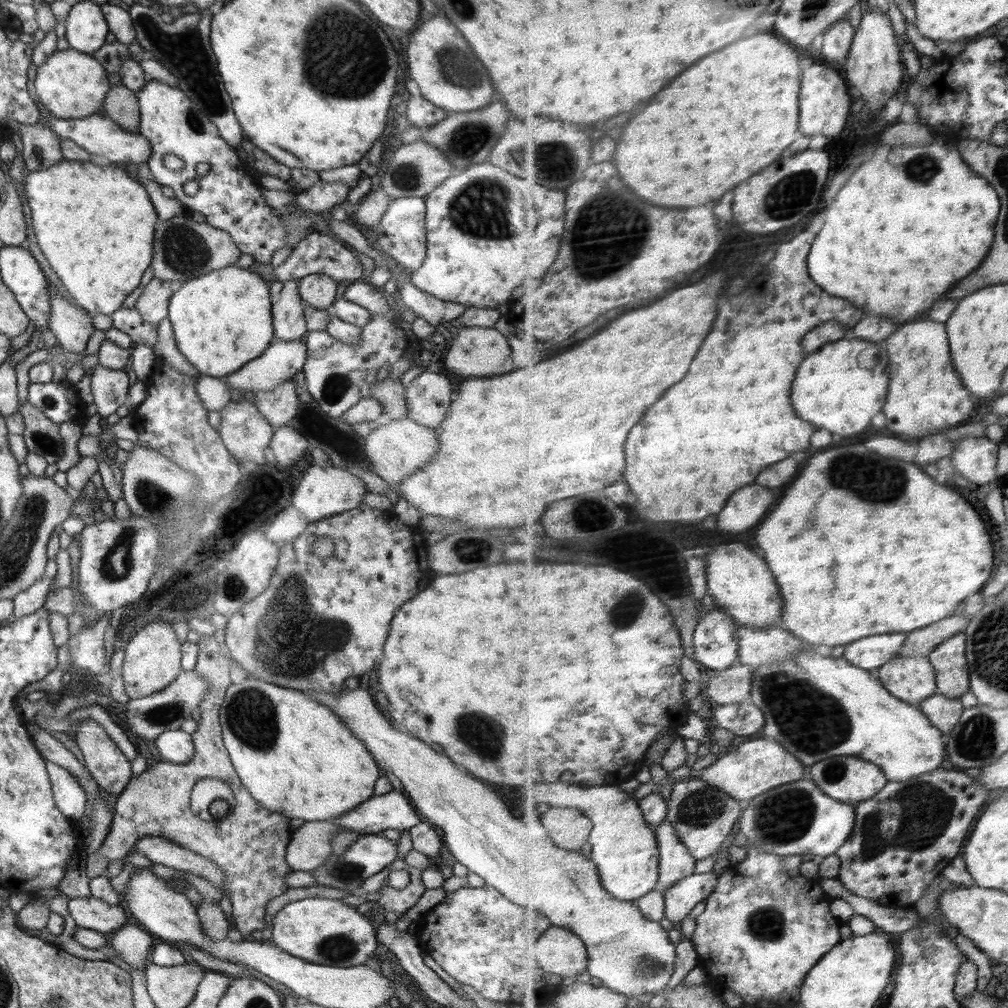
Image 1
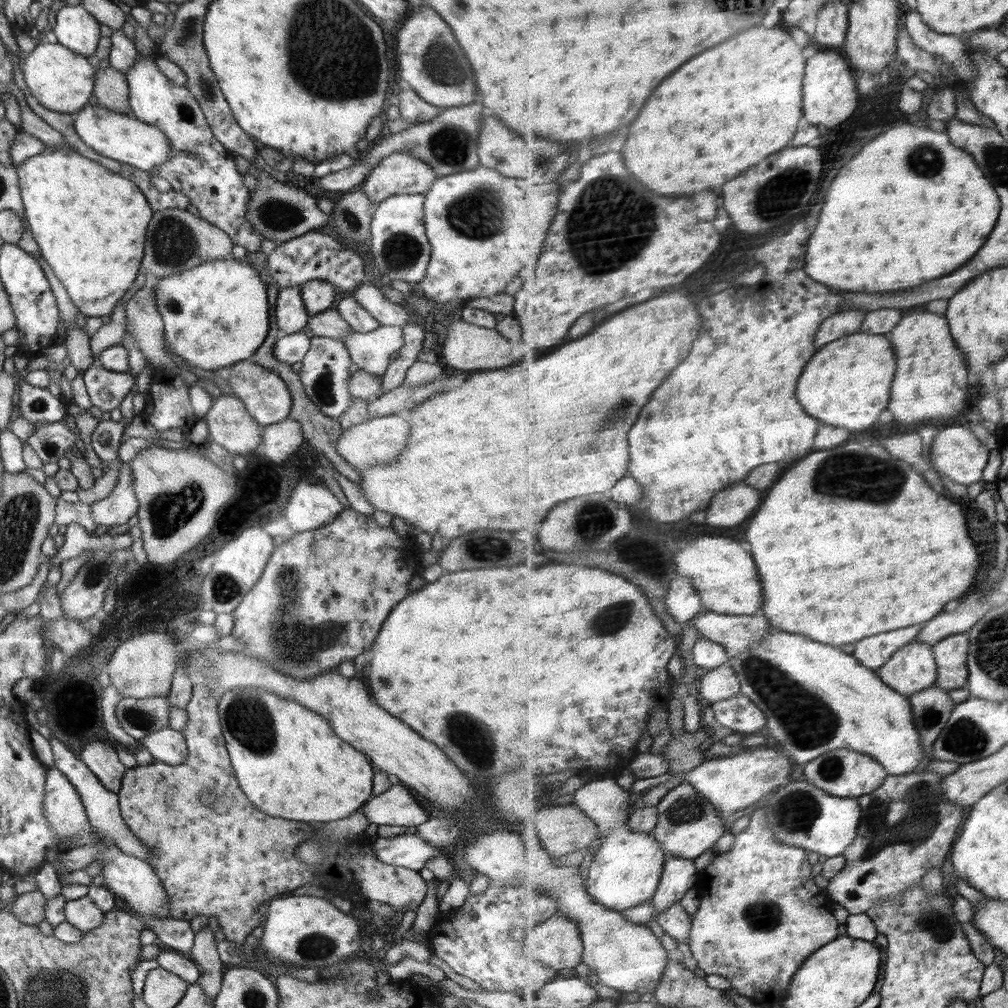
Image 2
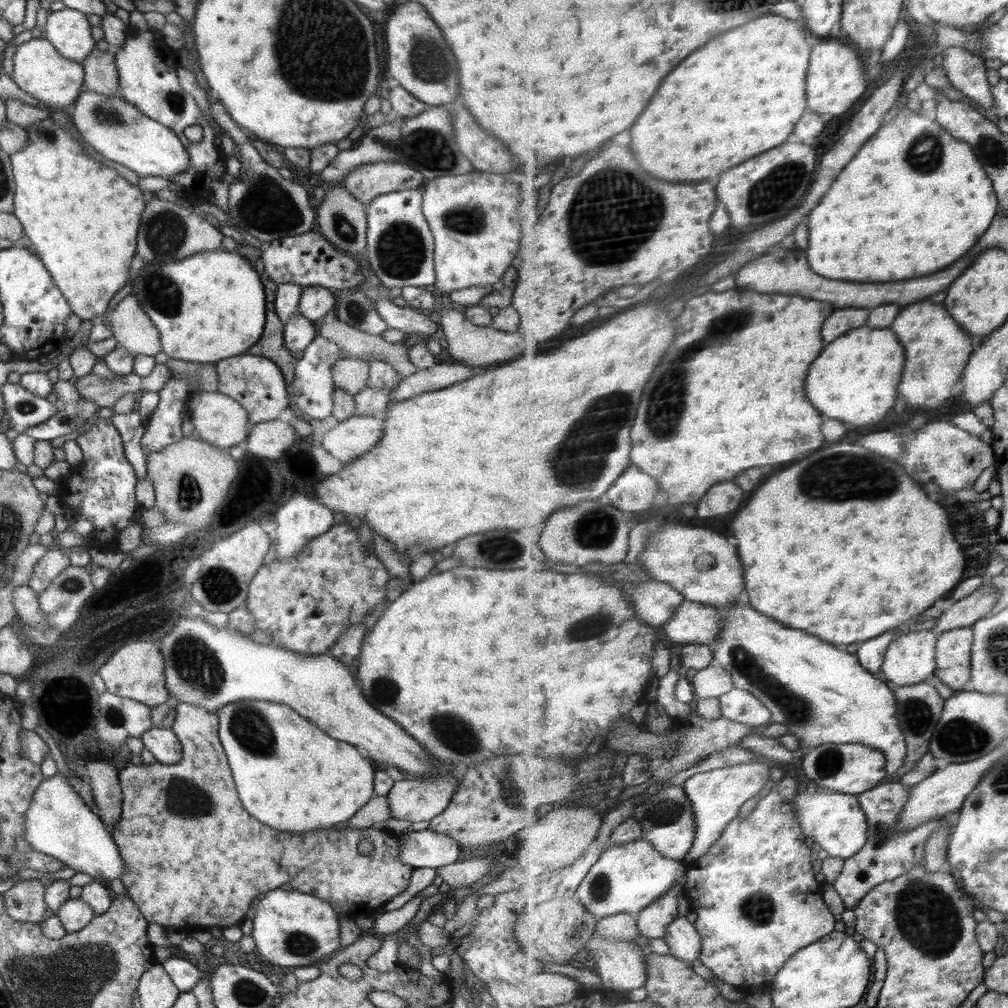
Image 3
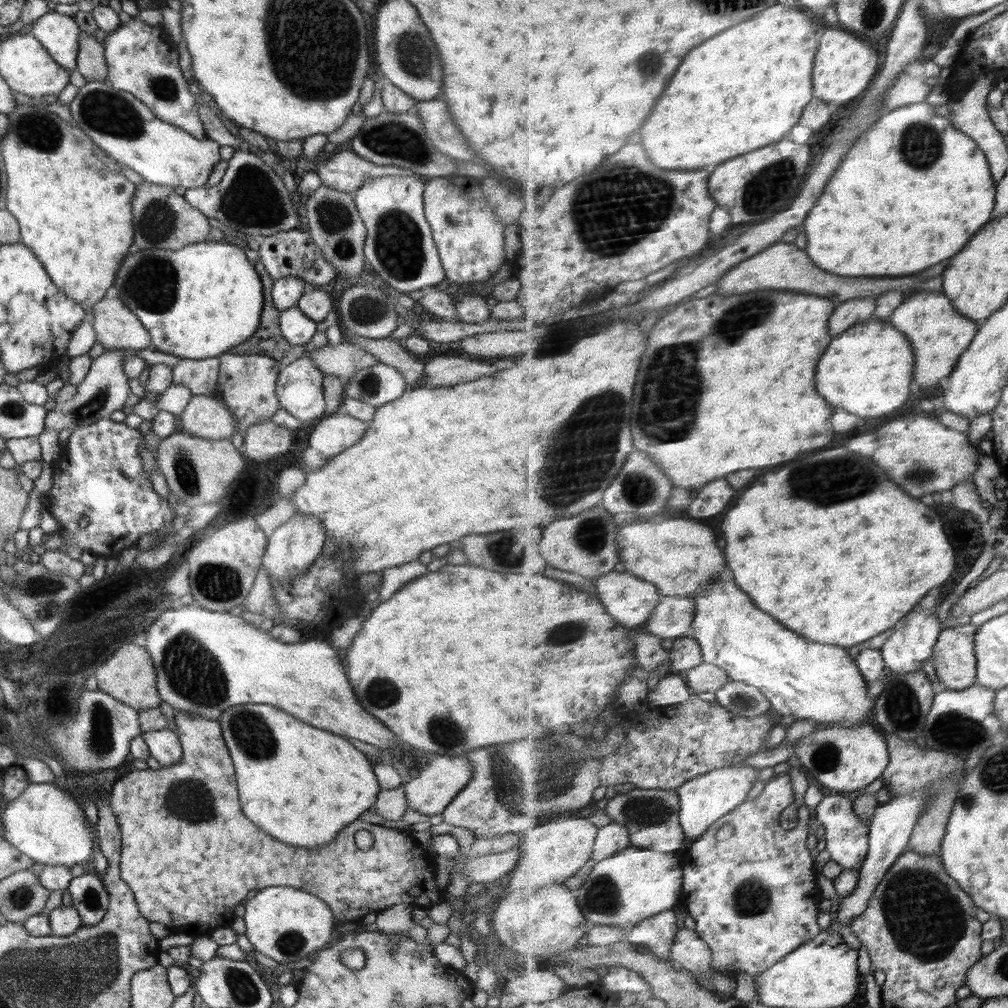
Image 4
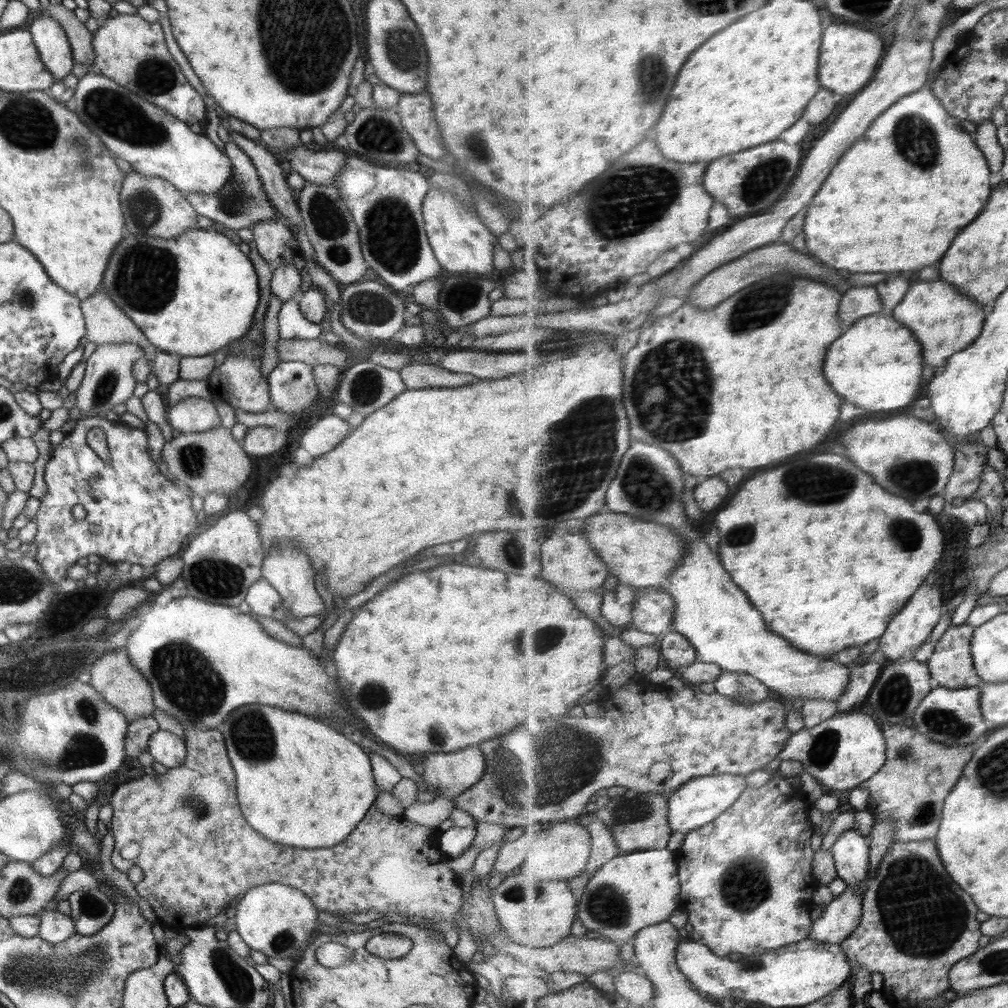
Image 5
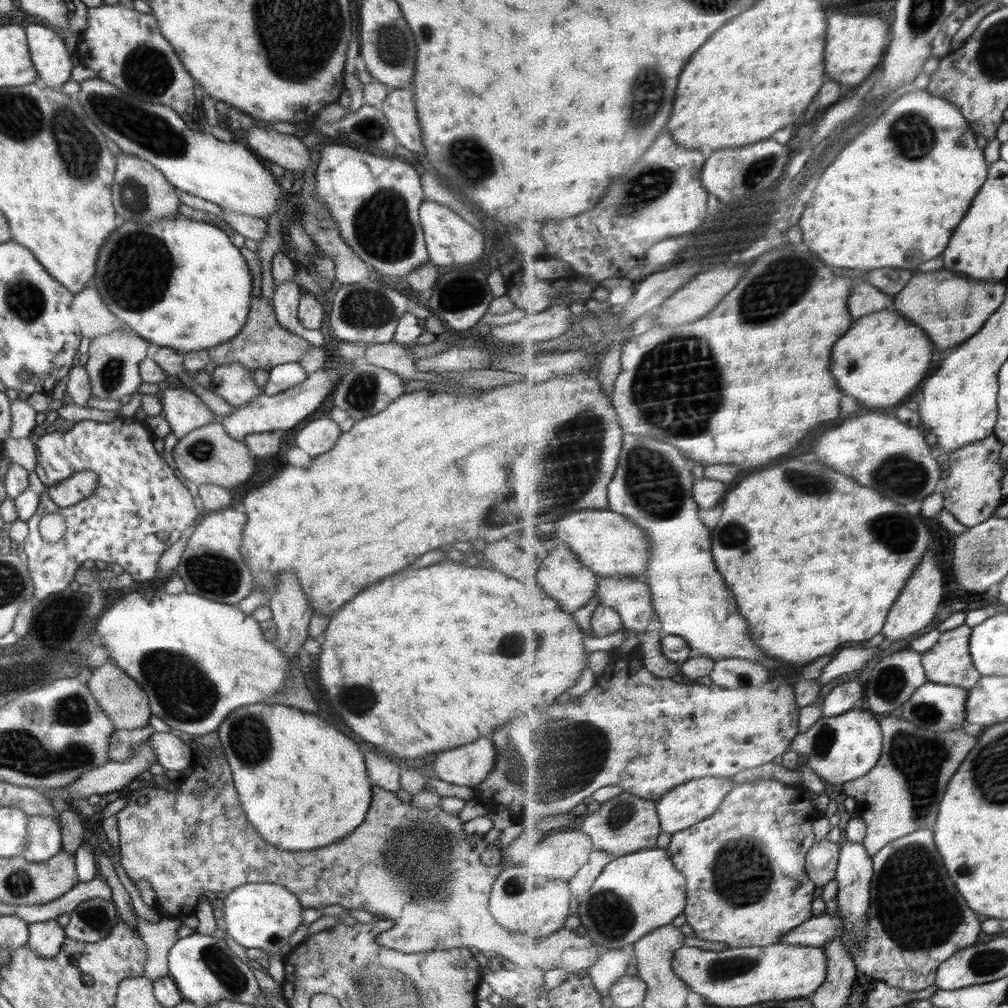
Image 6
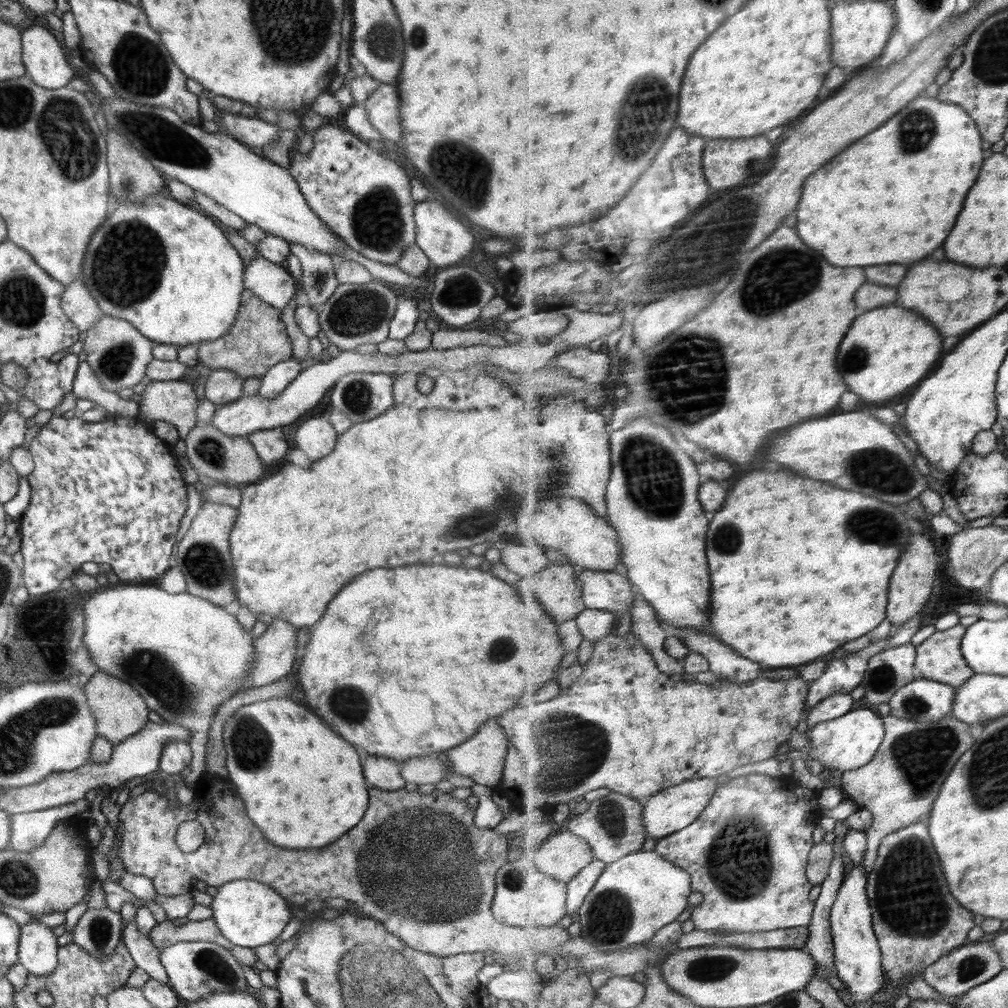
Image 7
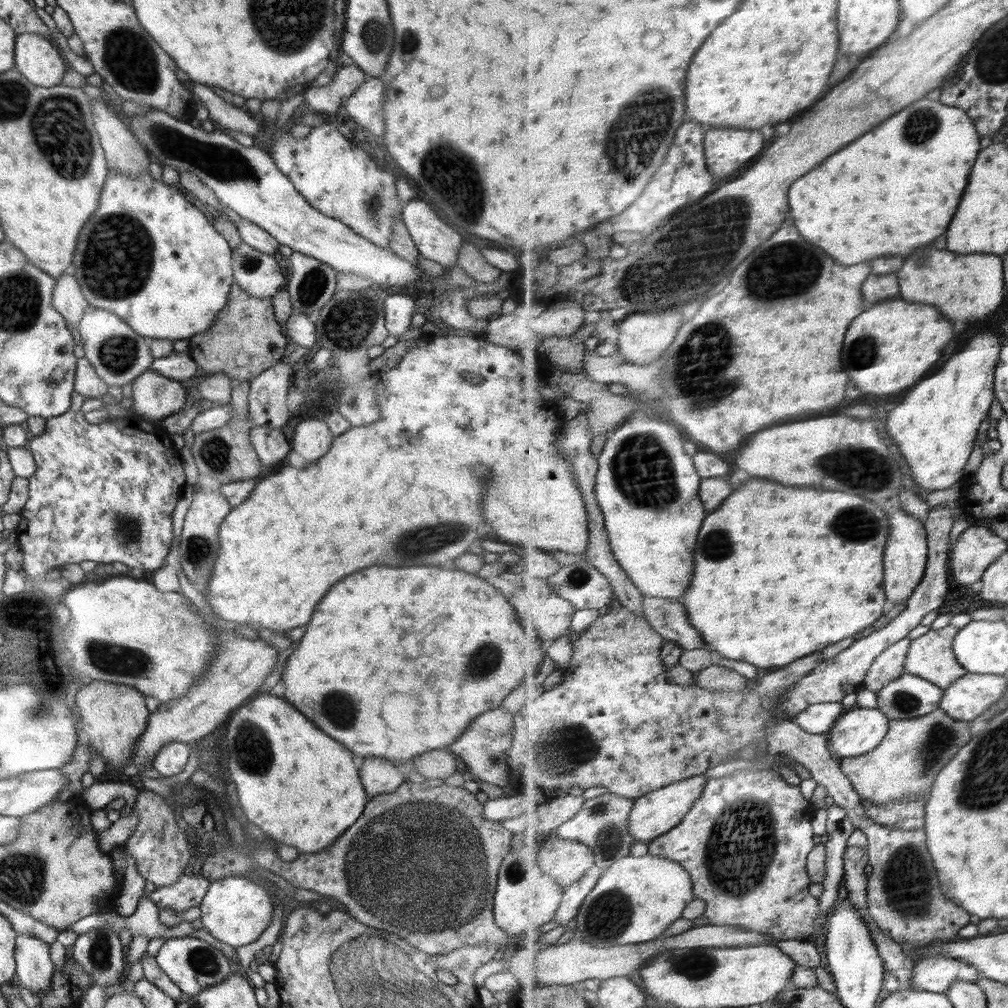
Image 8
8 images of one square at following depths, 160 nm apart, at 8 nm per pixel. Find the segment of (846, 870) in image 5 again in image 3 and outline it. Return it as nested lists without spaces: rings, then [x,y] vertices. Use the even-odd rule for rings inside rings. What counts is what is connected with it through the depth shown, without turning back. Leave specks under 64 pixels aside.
[[[820,787],[812,794],[810,791],[798,793],[795,800],[797,817],[801,819],[802,828],[827,850],[832,857],[843,859],[855,857],[869,841],[869,818],[861,805],[860,794],[848,794]]]

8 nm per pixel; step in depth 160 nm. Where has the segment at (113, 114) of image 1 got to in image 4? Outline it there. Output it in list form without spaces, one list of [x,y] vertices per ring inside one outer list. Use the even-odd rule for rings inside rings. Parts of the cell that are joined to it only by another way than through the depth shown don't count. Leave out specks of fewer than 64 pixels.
[[[81,32],[79,51],[77,52],[77,70],[88,82],[107,80],[107,66],[104,45],[96,40],[95,35]]]

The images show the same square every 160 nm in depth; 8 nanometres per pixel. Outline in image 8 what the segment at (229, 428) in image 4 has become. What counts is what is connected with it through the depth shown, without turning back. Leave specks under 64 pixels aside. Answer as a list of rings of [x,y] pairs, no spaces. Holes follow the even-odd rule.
[[[147,370],[132,382],[133,398],[128,403],[132,414],[151,423],[172,416],[184,409],[187,390],[180,381]]]

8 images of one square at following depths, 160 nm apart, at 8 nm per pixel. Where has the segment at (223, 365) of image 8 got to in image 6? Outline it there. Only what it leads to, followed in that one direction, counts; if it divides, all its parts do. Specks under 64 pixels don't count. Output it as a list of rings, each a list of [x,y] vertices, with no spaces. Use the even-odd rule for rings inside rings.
[[[260,296],[251,298],[251,305],[244,328],[234,338],[208,349],[208,352],[211,361],[216,362],[217,365],[237,362],[253,372],[256,369],[269,371],[274,366],[284,365],[289,362],[298,363],[310,347],[311,344],[307,340],[292,334],[278,324],[271,301]]]

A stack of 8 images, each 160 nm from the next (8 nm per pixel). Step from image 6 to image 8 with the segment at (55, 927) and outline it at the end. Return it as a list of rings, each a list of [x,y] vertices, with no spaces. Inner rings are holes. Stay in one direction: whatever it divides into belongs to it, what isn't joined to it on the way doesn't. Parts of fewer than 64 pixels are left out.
[[[17,935],[15,940],[15,976],[34,994],[51,991],[55,966],[50,958],[50,945],[30,935]]]

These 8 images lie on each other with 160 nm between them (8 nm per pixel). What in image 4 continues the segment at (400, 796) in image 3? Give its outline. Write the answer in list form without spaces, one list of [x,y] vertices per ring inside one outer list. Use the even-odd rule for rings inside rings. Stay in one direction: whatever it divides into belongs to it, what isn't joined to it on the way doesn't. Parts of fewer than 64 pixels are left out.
[[[434,755],[426,764],[426,768],[416,778],[412,778],[404,785],[407,807],[426,816],[441,814],[448,803],[452,802],[460,790],[472,780],[472,776],[474,776],[472,765],[470,765],[470,760],[467,759],[466,755],[452,757]]]

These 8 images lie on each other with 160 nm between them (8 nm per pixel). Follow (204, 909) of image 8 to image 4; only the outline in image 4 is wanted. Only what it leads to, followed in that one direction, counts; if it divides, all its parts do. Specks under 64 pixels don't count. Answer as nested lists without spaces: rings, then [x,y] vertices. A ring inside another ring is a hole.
[[[291,886],[263,888],[247,900],[245,908],[245,935],[253,948],[289,966],[329,945],[337,925],[330,908],[321,898]]]

